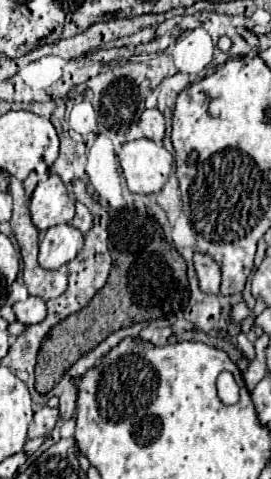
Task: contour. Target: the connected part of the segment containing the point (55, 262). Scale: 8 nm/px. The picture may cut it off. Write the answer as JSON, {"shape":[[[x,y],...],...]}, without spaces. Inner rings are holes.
{"shape":[[[57,225],[47,229],[39,243],[39,265],[43,269],[59,269],[75,259],[83,247],[83,233],[73,225]]]}

